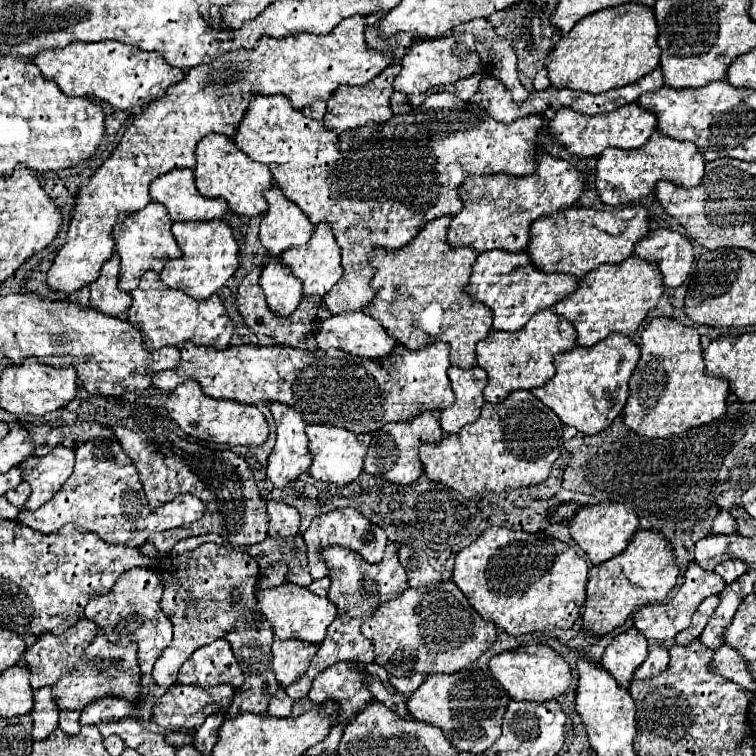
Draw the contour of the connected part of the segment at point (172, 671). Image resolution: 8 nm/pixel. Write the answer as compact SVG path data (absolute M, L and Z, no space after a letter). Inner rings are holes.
M206 542L178 556L178 560L158 560L158 566L154 570L158 572L158 576L162 576L162 582L164 582L160 608L172 620L174 640L156 660L152 678L160 686L172 686L176 684L178 668L190 658L190 654L196 648L206 646L216 638L222 638L228 630L232 630L236 626L234 622L244 614L242 608L246 608L246 612L256 612L254 586L256 586L260 568L250 554ZM232 588L240 592L240 598L242 598L240 608L234 608L232 604L232 598L230 598Z

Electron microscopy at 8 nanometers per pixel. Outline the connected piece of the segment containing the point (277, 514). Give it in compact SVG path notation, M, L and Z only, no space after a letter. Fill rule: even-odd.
M268 500L266 506L268 506L268 536L286 538L298 534L300 514L296 508L276 500Z

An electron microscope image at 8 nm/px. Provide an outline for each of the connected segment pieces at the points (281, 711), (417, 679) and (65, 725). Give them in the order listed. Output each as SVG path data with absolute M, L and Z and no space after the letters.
M278 686L278 692L274 692L274 696L270 698L270 704L268 704L268 714L270 716L290 716L290 710L292 710L292 704L294 700L290 696L286 696L286 690L282 686Z
M414 674L410 678L396 678L396 676L390 676L390 684L400 692L404 694L406 698L424 682L424 676L422 674Z
M62 710L60 712L60 730L64 730L66 734L78 734L80 732L80 712L74 712L74 710Z

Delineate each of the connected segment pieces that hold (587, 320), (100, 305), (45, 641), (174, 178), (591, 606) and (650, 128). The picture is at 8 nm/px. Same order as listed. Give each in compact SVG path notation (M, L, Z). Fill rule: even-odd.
M630 256L620 264L606 264L588 272L580 280L578 290L574 294L556 302L554 312L574 324L580 346L594 346L610 332L620 332L624 336L634 334L644 322L646 314L656 306L660 296L662 276L658 264L642 260L638 256Z
M112 254L112 258L100 270L100 278L90 284L90 306L114 318L128 312L132 304L130 294L118 290L116 286L118 284L118 264L120 264L118 254Z
M80 618L74 626L66 628L66 632L62 636L54 636L54 634L48 634L48 632L46 632L46 636L38 636L36 642L32 646L28 646L26 652L24 652L24 660L26 660L28 670L30 670L32 688L38 690L42 686L52 686L66 672L70 672L74 668L74 664L78 662L78 658L84 654L86 646L94 640L96 630L98 630L98 626L94 622Z
M172 170L150 184L152 200L166 206L174 222L226 220L228 204L220 198L206 198L196 192L192 170Z
M636 530L624 552L602 562L590 576L590 582L598 582L598 594L590 594L584 604L582 628L594 636L610 634L622 626L626 618L636 612L642 604L662 602L678 578L678 566L672 556L670 544L660 532Z
M632 102L632 104L624 104L622 108L618 108L610 114L598 114L598 116L586 116L586 114L574 112L572 108L562 108L550 120L548 128L568 148L570 154L600 156L600 152L608 146L622 148L622 150L640 148L642 144L648 142L650 134L656 130L656 122L658 120L656 120L654 112L648 112L638 102Z

